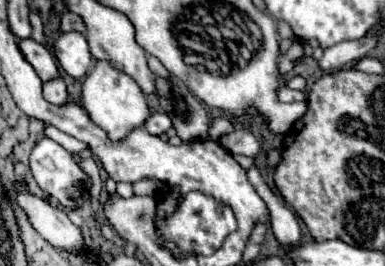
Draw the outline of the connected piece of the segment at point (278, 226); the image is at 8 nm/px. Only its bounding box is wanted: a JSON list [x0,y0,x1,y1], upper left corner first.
[248,166,300,248]

